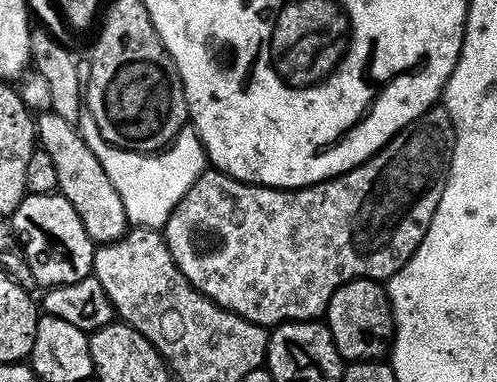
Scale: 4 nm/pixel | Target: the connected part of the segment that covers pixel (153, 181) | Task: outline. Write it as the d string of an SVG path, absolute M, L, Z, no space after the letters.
M85 108L80 112L77 127L85 144L93 150L102 167L108 172L113 187L117 188L117 193L125 204L130 225L135 228L162 231L181 200L185 200L199 177L209 169L207 149L194 128L182 130L168 149L158 154L146 155L134 154L131 150L109 145L105 136L101 136L101 128L97 128L97 120L93 120L93 112Z

